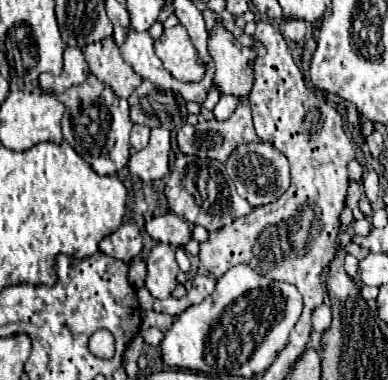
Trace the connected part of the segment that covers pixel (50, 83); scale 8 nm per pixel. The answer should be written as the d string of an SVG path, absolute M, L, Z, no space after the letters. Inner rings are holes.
M68 46L64 50L64 70L60 76L50 76L50 74L42 74L40 76L40 86L42 90L54 90L54 92L62 92L74 84L80 84L86 80L86 76L90 74L88 64L84 60L84 54L80 48L72 48Z

